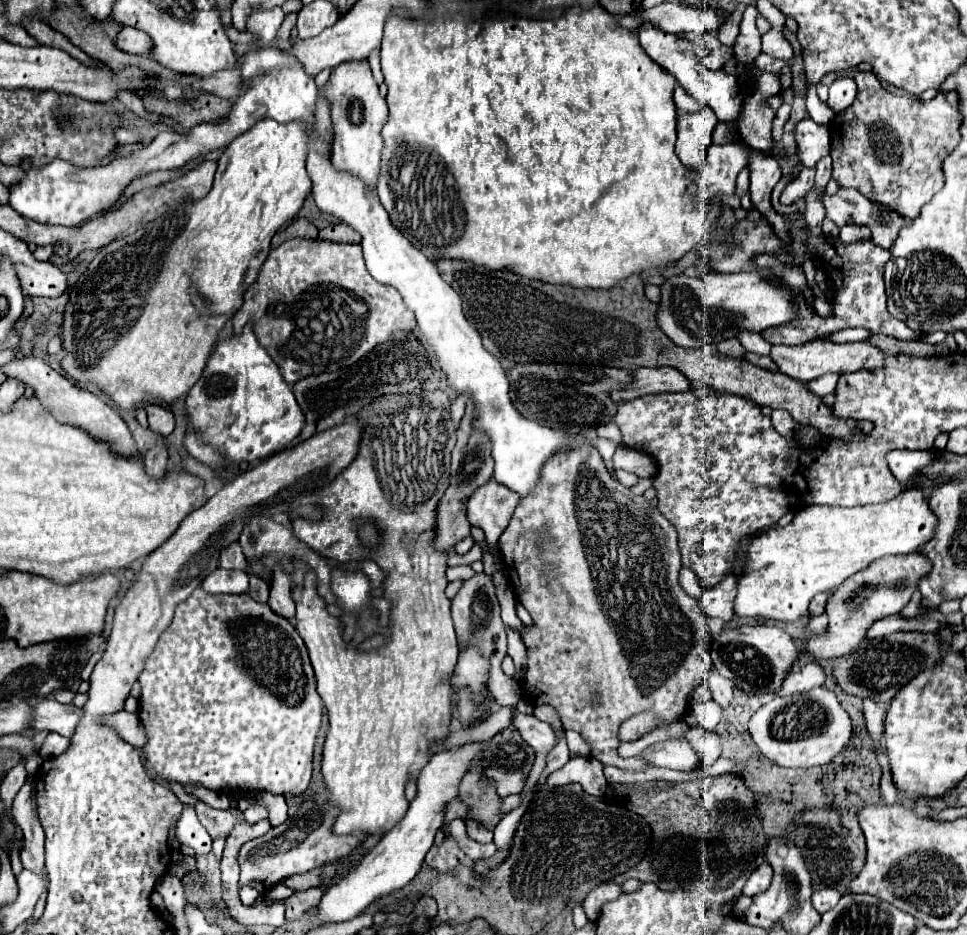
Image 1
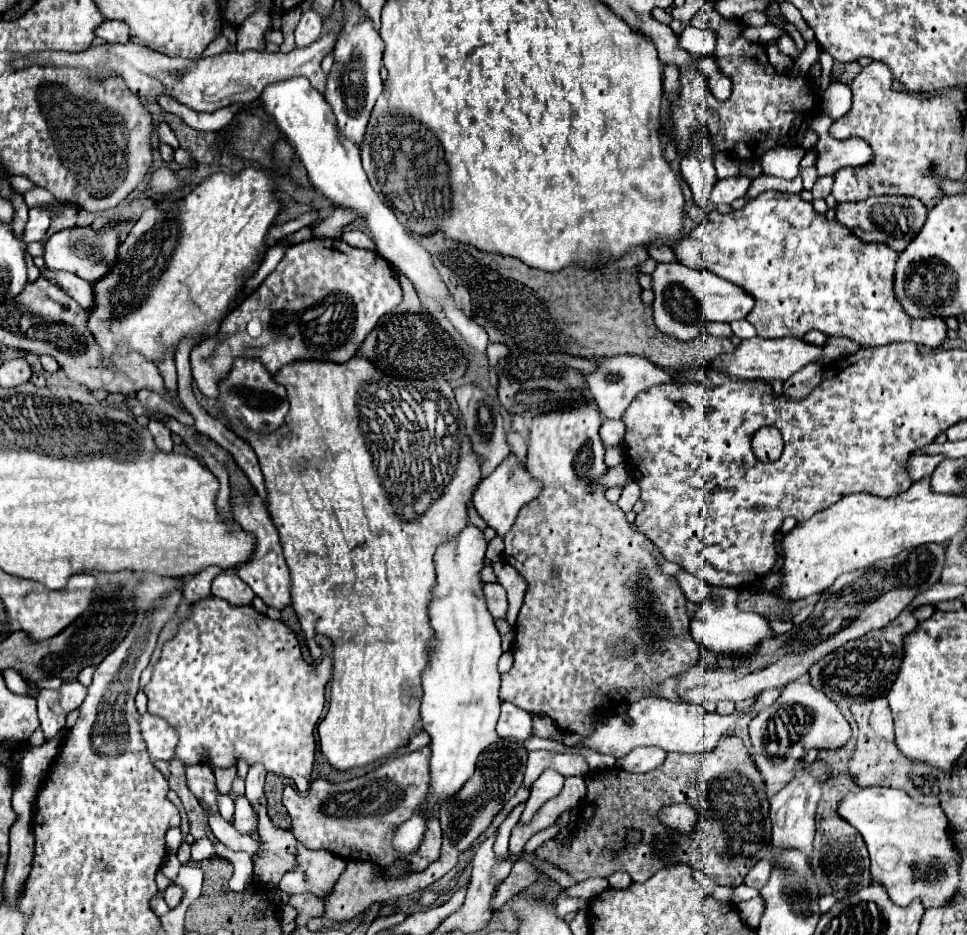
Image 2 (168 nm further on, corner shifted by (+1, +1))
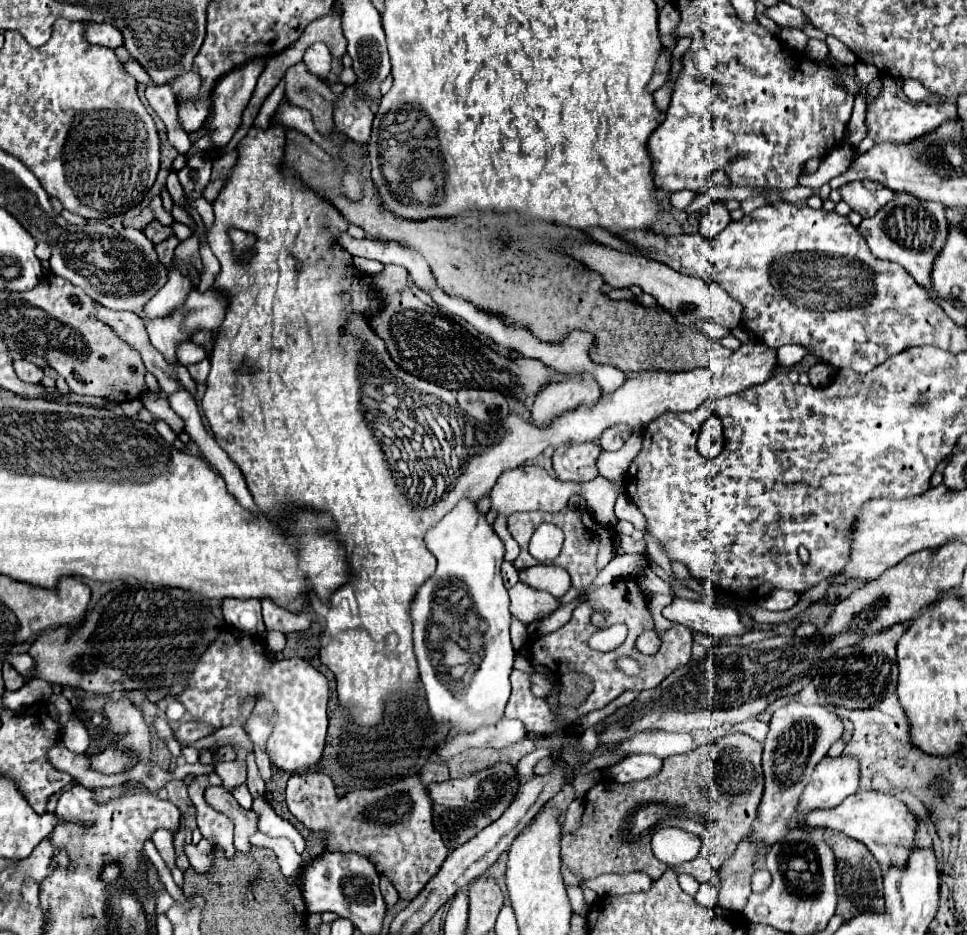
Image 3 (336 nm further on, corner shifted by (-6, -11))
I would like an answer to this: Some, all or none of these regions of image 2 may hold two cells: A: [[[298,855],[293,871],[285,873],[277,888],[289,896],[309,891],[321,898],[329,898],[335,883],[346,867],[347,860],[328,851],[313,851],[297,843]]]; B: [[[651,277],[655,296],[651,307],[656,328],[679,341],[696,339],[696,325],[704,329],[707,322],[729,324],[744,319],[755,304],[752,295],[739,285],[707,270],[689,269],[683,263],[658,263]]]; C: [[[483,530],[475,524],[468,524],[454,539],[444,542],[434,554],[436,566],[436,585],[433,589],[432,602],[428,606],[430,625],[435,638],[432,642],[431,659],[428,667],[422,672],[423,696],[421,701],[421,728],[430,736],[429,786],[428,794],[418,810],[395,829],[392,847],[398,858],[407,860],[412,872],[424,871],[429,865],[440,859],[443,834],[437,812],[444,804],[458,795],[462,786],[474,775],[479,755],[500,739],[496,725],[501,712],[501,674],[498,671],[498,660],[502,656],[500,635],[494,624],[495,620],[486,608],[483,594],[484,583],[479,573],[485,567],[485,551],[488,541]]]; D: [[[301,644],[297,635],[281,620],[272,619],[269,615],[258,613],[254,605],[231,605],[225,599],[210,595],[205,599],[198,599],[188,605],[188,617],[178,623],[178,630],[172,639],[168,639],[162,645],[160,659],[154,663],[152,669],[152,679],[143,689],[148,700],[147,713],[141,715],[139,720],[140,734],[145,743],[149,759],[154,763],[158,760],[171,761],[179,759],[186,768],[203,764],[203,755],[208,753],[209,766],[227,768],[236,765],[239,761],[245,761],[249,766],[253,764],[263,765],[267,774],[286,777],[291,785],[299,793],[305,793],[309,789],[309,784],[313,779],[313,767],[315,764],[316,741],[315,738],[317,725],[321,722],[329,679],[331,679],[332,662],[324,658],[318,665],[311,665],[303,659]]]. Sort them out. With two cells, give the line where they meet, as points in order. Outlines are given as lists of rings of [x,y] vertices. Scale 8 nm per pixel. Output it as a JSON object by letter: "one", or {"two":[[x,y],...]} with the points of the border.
{"A":"one","B":"one","C":{"two":[[436,816],[434,815],[427,822],[422,841],[407,859]]},"D":{"two":[[147,712],[163,718],[175,730],[177,742],[174,748],[174,757]]}}

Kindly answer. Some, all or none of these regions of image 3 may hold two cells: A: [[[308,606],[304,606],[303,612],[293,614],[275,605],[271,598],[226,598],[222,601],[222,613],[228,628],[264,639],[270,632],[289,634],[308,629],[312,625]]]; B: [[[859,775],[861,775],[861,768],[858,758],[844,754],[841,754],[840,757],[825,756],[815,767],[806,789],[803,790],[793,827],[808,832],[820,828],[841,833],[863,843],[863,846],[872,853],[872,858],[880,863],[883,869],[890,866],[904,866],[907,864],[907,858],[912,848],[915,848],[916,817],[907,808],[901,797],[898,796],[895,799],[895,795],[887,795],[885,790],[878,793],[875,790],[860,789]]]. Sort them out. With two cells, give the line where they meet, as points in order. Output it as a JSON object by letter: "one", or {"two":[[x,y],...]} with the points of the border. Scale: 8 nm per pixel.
{"A":{"two":[[262,600],[261,618],[264,630],[259,636]]},"B":{"two":[[859,789],[849,794],[834,807],[810,810],[801,821],[814,829]]}}

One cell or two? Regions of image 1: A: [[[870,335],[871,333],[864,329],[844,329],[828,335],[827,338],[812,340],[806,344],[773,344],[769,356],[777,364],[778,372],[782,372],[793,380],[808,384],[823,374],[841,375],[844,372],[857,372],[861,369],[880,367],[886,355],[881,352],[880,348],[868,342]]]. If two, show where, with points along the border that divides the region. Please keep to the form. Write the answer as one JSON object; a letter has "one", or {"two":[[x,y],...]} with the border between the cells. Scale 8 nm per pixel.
{"A":{"two":[[826,338],[836,342],[867,341]]}}

